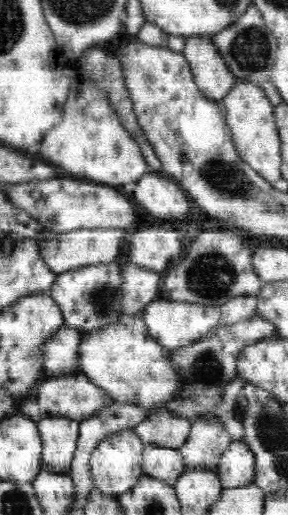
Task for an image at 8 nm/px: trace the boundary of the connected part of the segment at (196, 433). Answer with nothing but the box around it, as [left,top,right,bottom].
[177,418,232,471]

